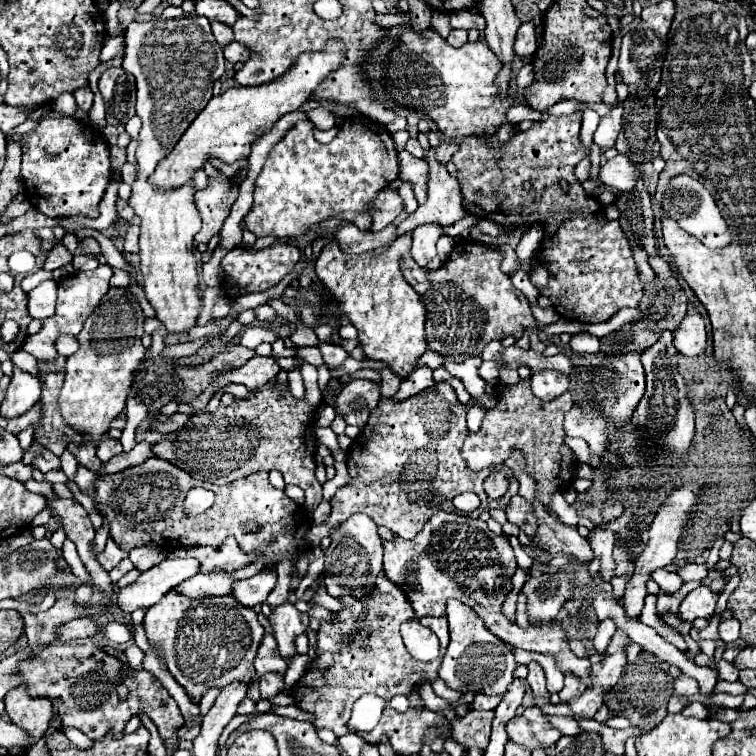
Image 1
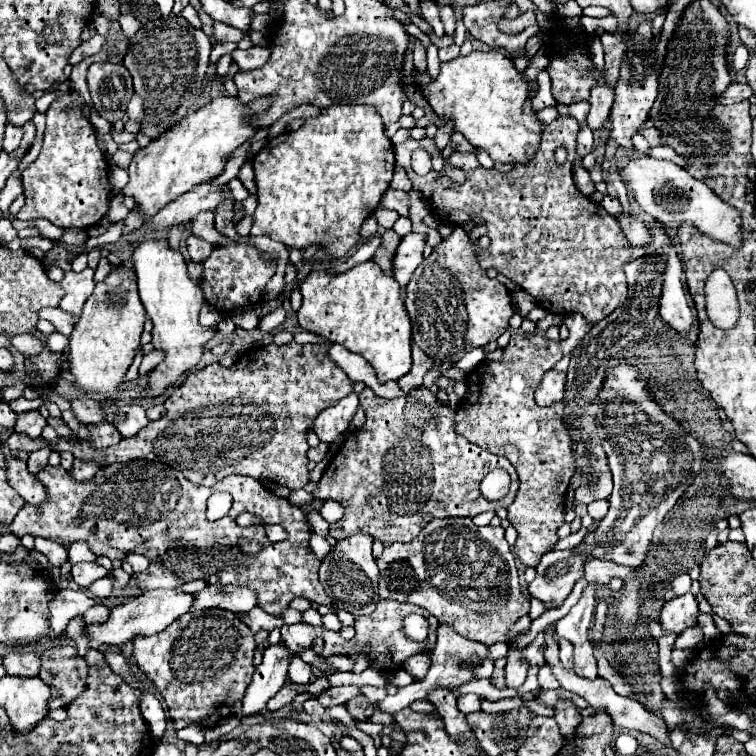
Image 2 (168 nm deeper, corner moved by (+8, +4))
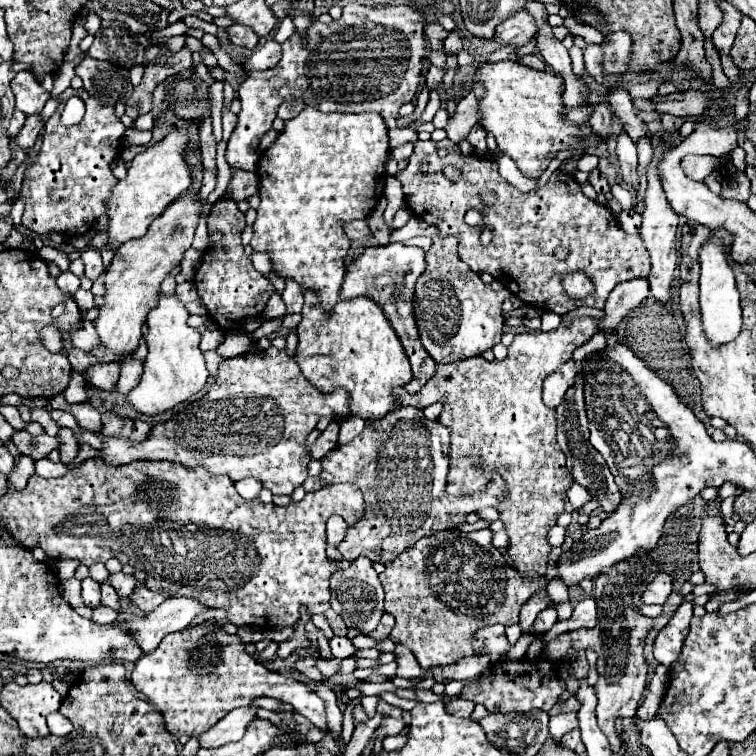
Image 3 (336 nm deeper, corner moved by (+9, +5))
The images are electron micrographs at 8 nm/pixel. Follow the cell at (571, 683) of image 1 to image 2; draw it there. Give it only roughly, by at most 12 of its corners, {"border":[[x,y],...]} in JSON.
{"border":[[570,701],[556,703],[556,717],[562,737],[574,739],[582,723],[578,707]]}

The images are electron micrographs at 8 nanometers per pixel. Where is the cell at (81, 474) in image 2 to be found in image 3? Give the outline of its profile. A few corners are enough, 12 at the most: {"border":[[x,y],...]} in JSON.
{"border":[[51,460],[35,462],[37,474],[43,478],[61,478],[71,470],[63,462]]}

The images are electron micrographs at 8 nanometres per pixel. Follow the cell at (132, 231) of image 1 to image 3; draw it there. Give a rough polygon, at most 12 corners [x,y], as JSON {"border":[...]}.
{"border":[[231,170],[227,194],[247,200],[257,194],[257,174]]}

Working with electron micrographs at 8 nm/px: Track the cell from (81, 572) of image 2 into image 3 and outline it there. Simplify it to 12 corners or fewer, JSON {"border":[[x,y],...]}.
{"border":[[91,576],[81,580],[83,602],[89,608],[99,606],[99,582]]}

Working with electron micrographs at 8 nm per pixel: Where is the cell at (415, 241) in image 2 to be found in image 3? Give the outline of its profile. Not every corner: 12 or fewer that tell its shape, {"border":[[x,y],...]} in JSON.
{"border":[[369,246],[341,298],[381,304],[409,356],[411,394],[435,374],[411,310],[423,248]]}

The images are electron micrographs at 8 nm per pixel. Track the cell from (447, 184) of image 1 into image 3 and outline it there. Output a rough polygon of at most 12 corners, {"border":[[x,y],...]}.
{"border":[[473,94],[457,102],[447,122],[447,138],[463,140],[477,124]]}

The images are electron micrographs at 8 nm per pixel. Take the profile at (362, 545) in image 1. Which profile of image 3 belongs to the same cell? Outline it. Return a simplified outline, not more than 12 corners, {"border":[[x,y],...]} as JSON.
{"border":[[369,558],[329,578],[331,606],[363,634],[383,616],[383,588]]}

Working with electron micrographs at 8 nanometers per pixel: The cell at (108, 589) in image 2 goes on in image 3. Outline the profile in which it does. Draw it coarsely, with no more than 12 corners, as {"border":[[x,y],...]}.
{"border":[[109,582],[101,584],[101,604],[120,610],[120,598]]}

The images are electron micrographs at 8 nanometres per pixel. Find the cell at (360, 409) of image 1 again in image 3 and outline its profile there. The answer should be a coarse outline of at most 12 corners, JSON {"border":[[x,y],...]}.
{"border":[[331,422],[311,448],[311,458],[323,458],[337,446],[339,422]]}

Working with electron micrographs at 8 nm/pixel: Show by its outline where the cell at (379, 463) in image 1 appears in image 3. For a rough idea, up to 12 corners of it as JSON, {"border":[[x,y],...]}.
{"border":[[397,404],[321,460],[367,510],[337,546],[387,564],[419,538],[497,508],[445,490],[449,430]]}

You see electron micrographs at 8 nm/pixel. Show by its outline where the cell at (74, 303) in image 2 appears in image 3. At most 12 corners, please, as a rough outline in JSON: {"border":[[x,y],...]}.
{"border":[[83,288],[73,294],[81,312],[95,308],[91,290]]}

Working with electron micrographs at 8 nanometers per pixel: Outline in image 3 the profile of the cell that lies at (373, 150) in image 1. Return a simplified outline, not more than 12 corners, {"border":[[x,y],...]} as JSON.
{"border":[[305,106],[257,164],[253,250],[339,298],[385,188],[375,112]]}

